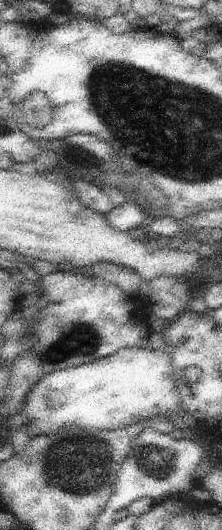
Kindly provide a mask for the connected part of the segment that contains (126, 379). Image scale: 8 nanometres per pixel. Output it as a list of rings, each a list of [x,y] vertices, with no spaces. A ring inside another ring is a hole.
[[[126,347],[109,357],[45,374],[27,395],[23,411],[26,417],[22,429],[33,436],[73,427],[117,430],[157,415],[171,419],[175,428],[186,427],[173,379],[173,359],[165,347],[157,351],[149,347]]]

